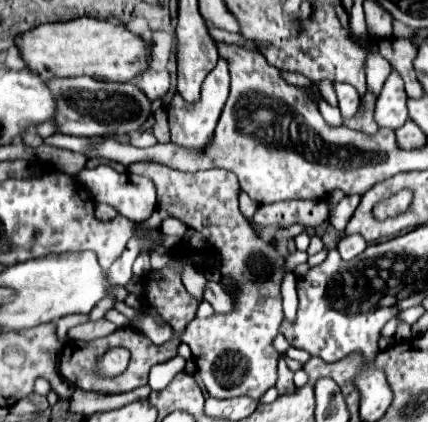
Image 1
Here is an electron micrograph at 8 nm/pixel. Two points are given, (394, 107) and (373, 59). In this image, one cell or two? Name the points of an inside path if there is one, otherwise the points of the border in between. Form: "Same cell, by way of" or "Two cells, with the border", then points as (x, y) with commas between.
Two cells, with the border (376, 95), (381, 93), (383, 84), (385, 84), (385, 80), (389, 77), (392, 69)

